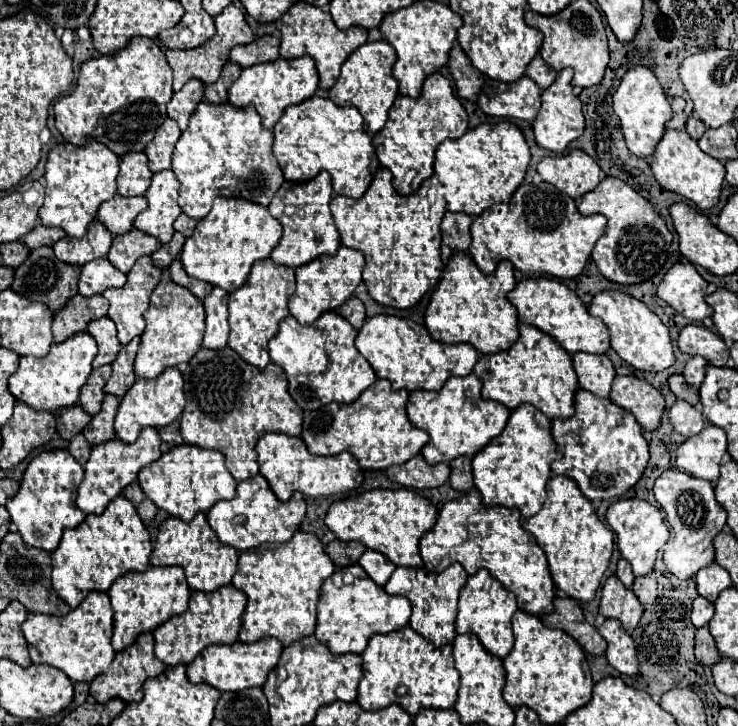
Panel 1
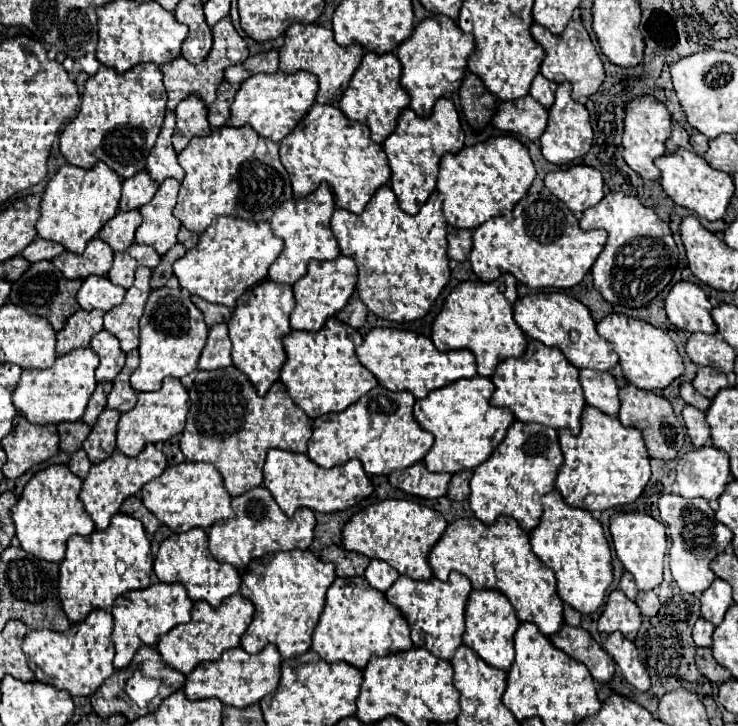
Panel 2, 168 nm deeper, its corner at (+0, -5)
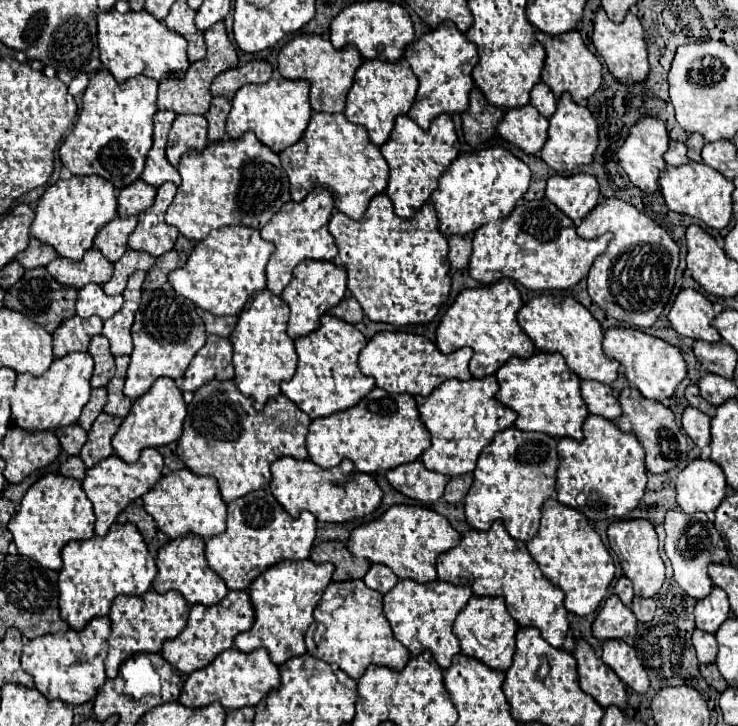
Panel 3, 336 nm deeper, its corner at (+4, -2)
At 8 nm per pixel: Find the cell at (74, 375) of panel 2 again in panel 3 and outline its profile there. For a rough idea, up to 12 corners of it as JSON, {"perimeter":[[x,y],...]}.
{"perimeter":[[68,353],[18,375],[12,421],[26,431],[74,425],[94,361]]}

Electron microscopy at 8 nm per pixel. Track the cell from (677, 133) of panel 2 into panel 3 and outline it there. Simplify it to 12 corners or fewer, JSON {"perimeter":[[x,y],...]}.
{"perimeter":[[670,141],[666,163],[670,167],[686,163],[686,145]]}

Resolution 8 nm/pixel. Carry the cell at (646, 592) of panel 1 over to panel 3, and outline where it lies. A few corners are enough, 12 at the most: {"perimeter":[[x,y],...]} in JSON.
{"perimeter":[[634,597],[630,609],[640,623],[654,617],[654,599]]}

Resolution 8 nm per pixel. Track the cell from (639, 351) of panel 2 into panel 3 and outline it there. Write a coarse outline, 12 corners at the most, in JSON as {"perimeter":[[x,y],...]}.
{"perimeter":[[612,327],[604,353],[652,401],[670,399],[686,361],[640,329]]}

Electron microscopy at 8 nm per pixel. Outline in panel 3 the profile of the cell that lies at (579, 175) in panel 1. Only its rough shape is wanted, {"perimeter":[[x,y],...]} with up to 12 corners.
{"perimeter":[[554,175],[546,197],[576,225],[596,207],[592,175]]}

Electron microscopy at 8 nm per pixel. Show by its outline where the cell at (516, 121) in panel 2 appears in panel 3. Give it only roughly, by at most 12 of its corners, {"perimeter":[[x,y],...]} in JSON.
{"perimeter":[[532,105],[510,109],[498,133],[528,155],[548,139],[548,119]]}

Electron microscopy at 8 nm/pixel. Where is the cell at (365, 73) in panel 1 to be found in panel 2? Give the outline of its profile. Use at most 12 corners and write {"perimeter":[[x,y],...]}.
{"perimeter":[[366,52],[338,106],[382,144],[410,98],[394,52]]}

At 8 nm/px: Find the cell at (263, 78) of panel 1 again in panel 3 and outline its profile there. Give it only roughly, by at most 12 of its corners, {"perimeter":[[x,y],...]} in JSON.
{"perimeter":[[272,77],[232,99],[226,135],[274,153],[312,117],[306,81]]}

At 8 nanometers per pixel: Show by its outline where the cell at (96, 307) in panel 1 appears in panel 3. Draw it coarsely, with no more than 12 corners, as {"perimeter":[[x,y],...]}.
{"perimeter":[[72,317],[54,331],[54,357],[86,351],[100,317]]}

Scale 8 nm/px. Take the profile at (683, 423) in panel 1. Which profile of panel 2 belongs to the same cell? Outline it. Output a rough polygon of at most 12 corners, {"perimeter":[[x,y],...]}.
{"perimeter":[[694,406],[682,410],[682,418],[692,444],[704,446],[710,426],[704,412]]}

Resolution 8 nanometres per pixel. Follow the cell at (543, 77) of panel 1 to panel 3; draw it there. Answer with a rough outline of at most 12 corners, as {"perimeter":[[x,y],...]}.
{"perimeter":[[548,85],[532,89],[530,103],[542,117],[552,117],[556,97]]}

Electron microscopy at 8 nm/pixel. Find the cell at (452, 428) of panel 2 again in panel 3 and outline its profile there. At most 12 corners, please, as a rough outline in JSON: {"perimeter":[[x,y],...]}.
{"perimeter":[[448,379],[416,397],[426,469],[472,473],[514,425],[498,381]]}

